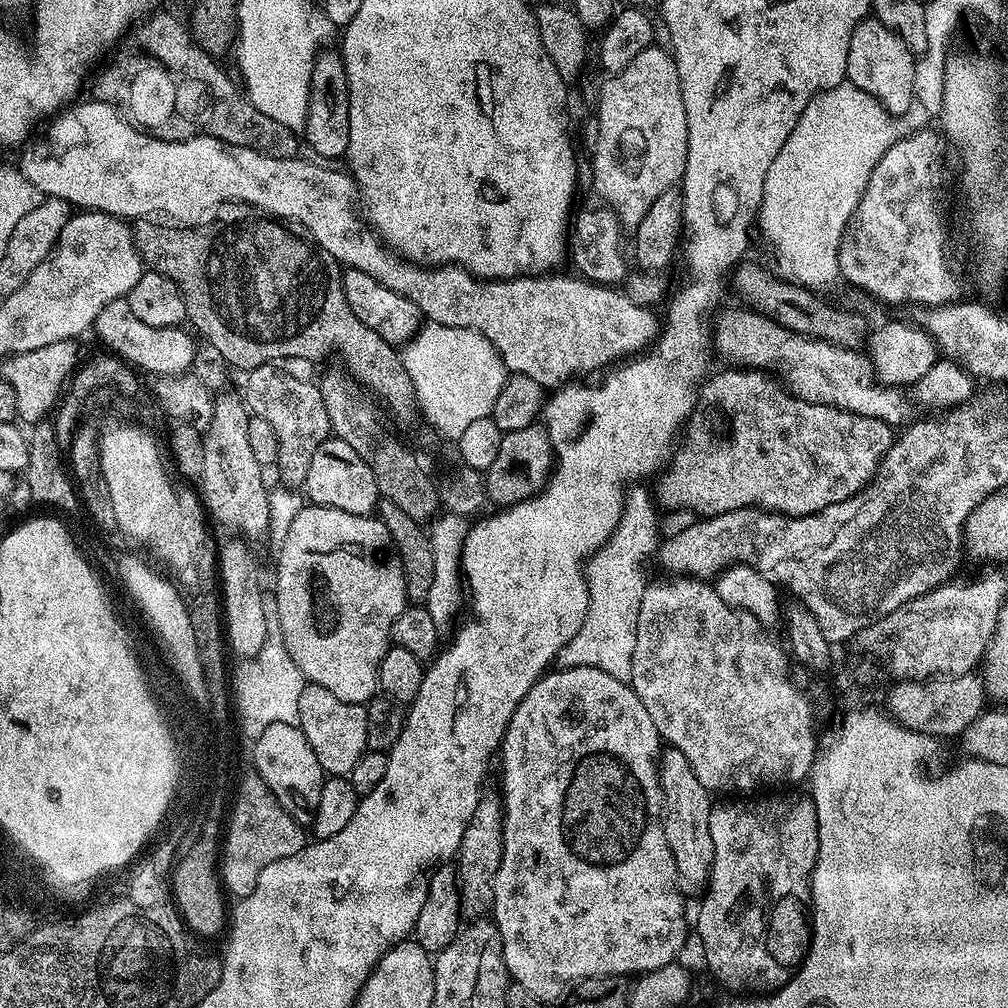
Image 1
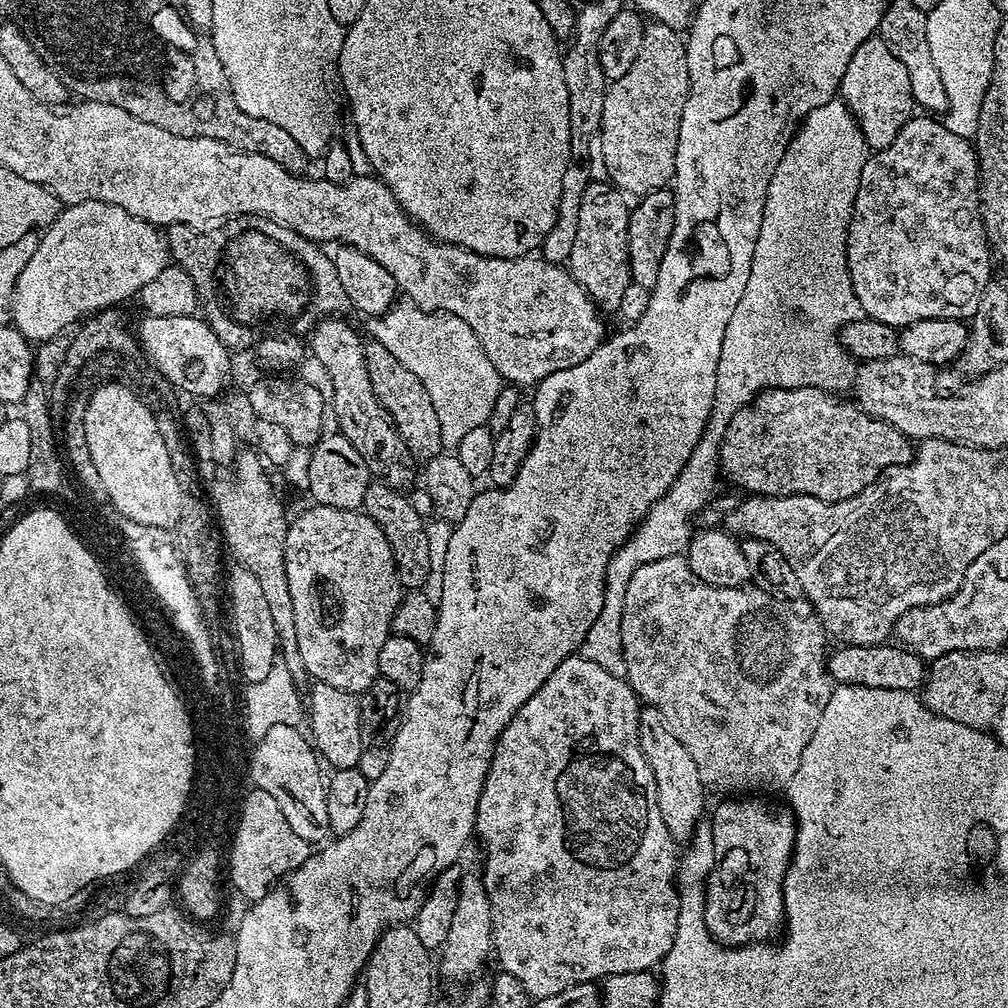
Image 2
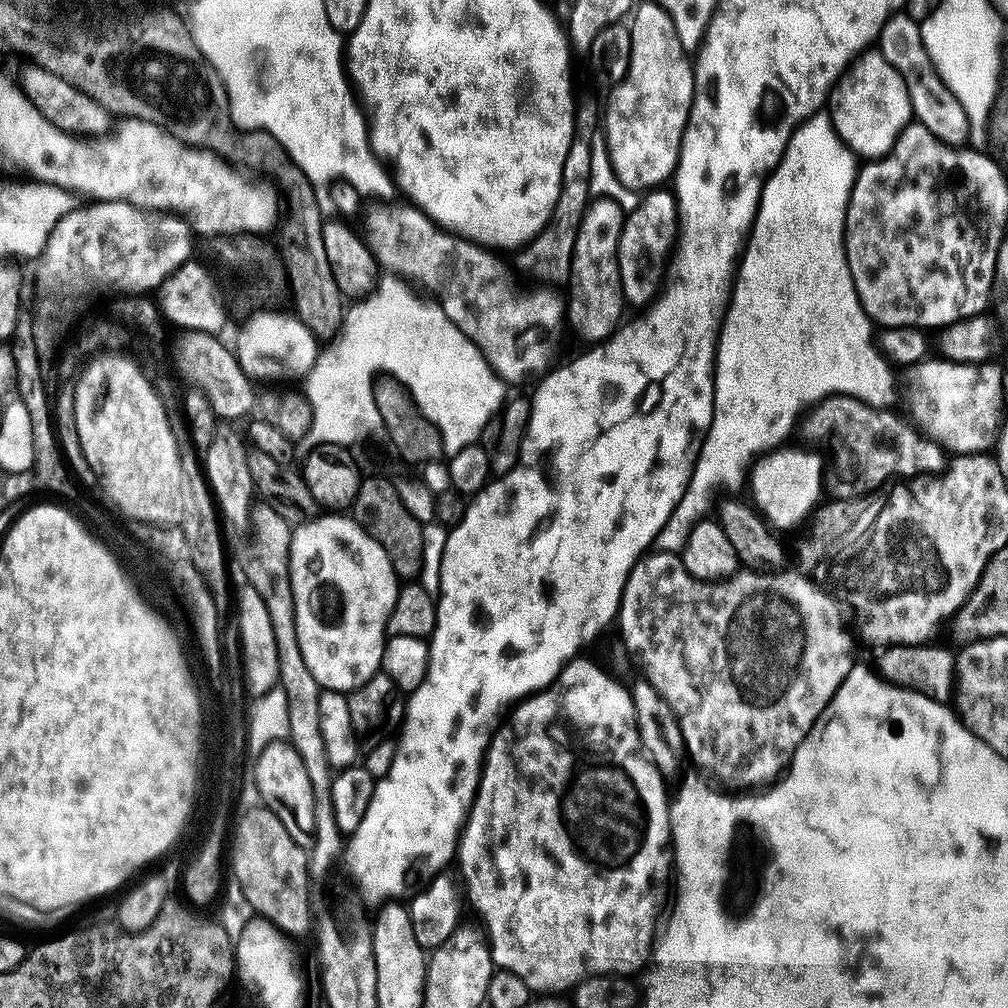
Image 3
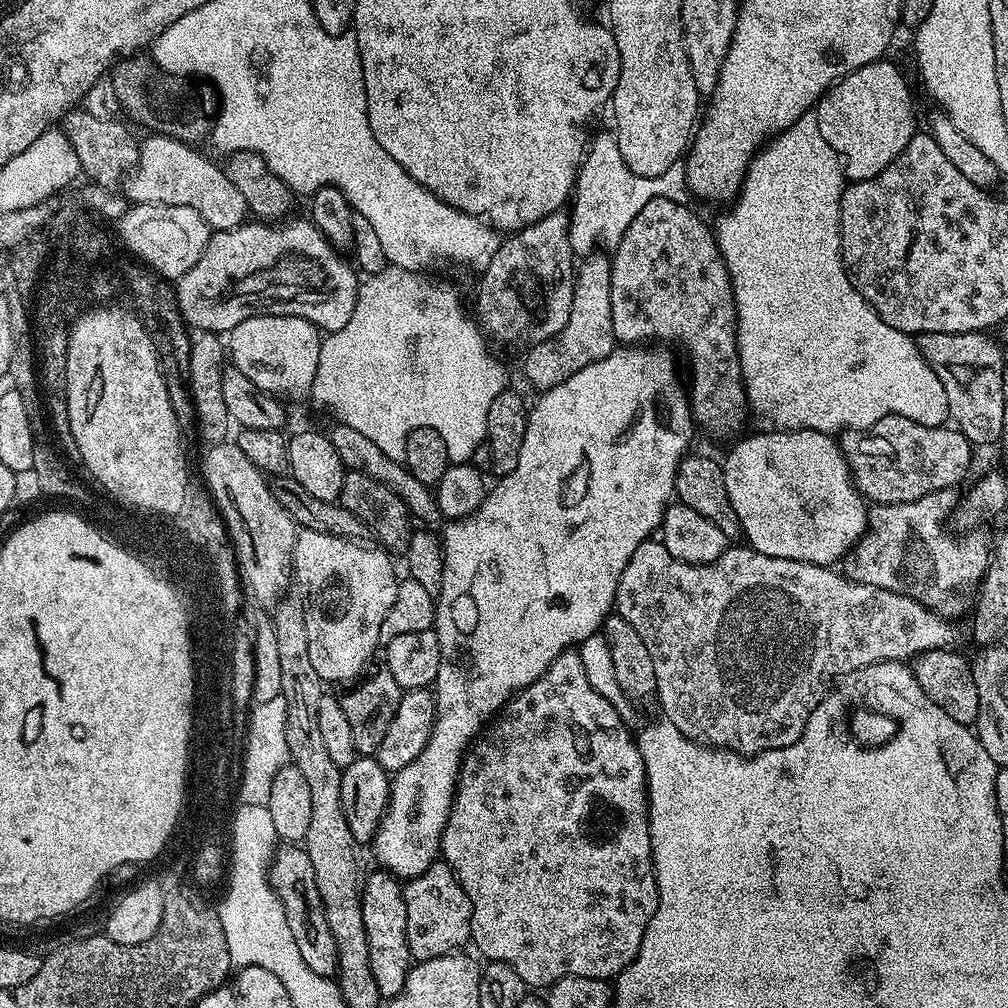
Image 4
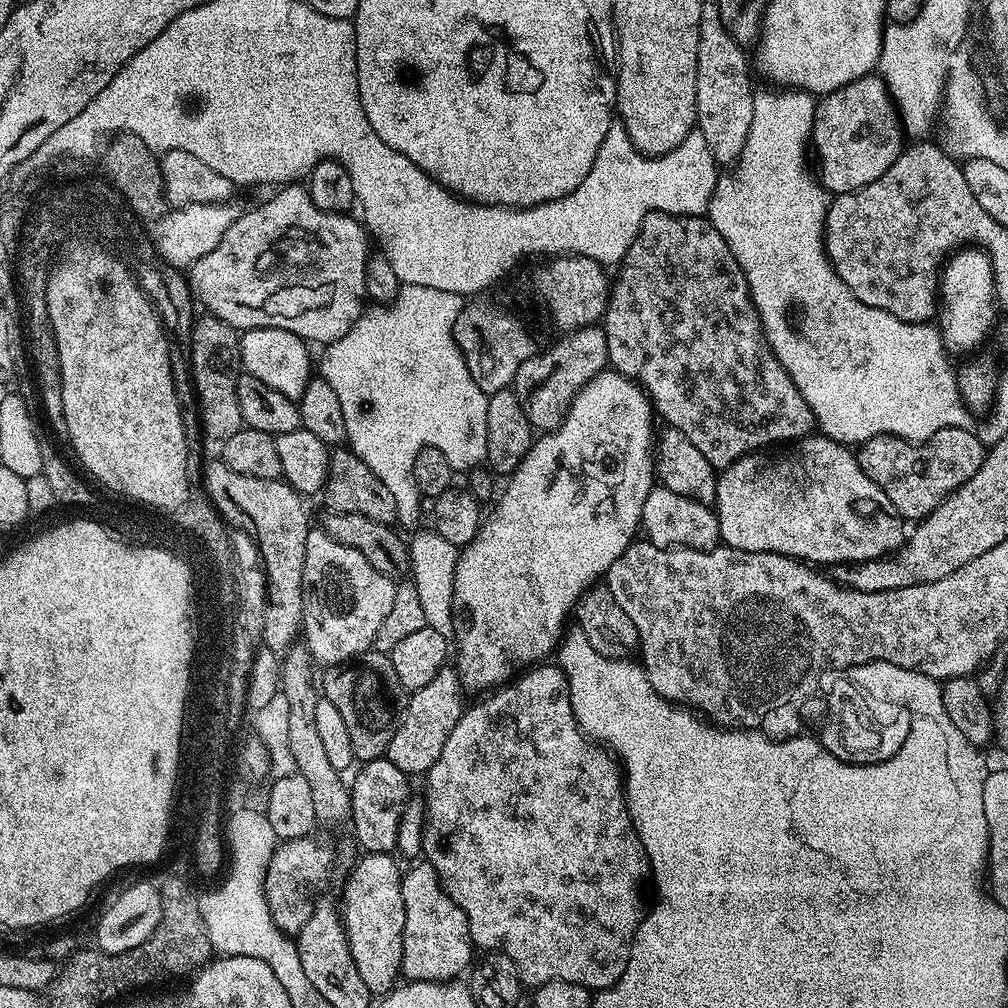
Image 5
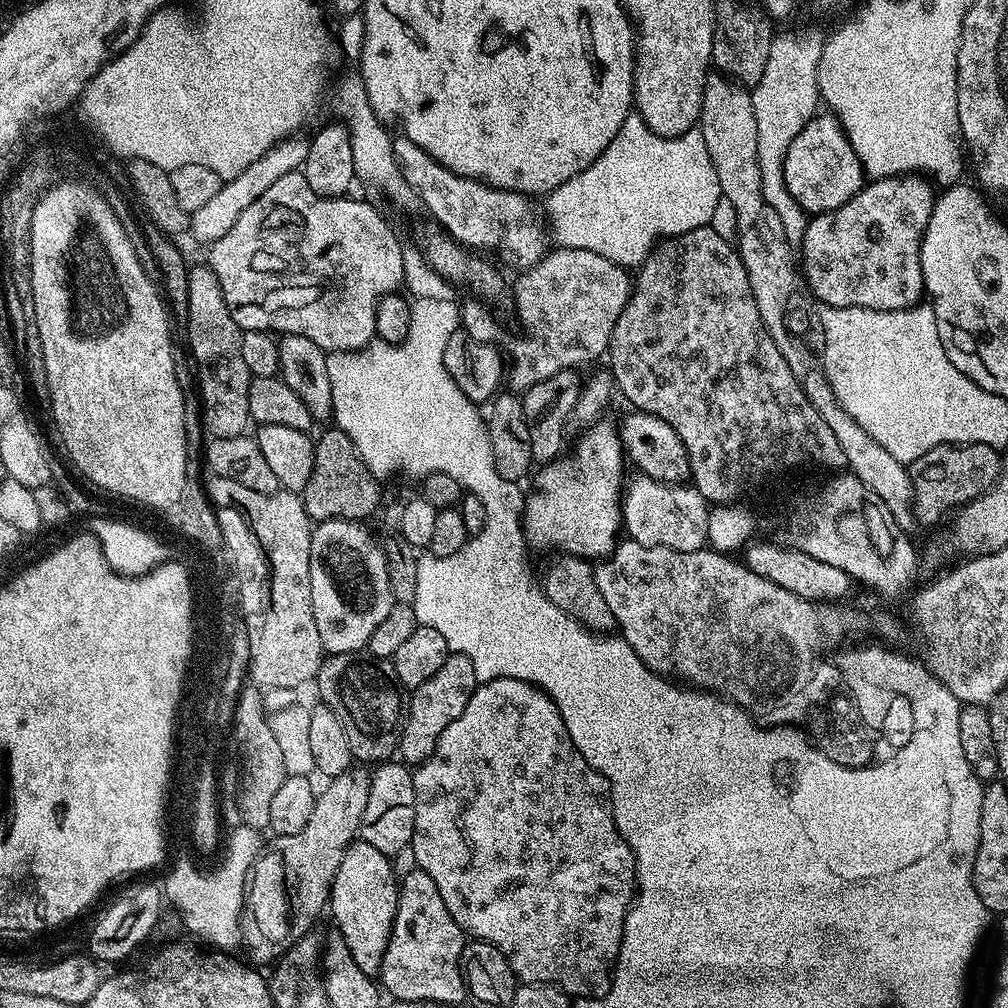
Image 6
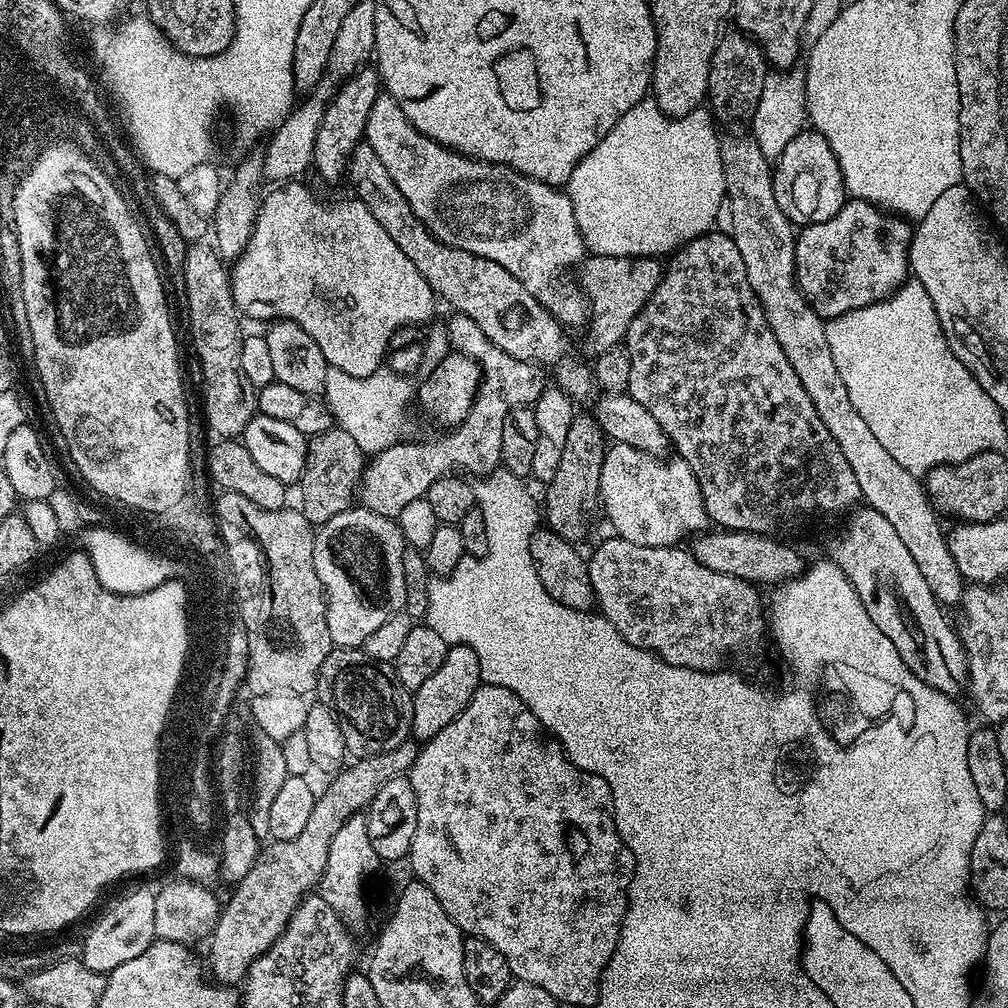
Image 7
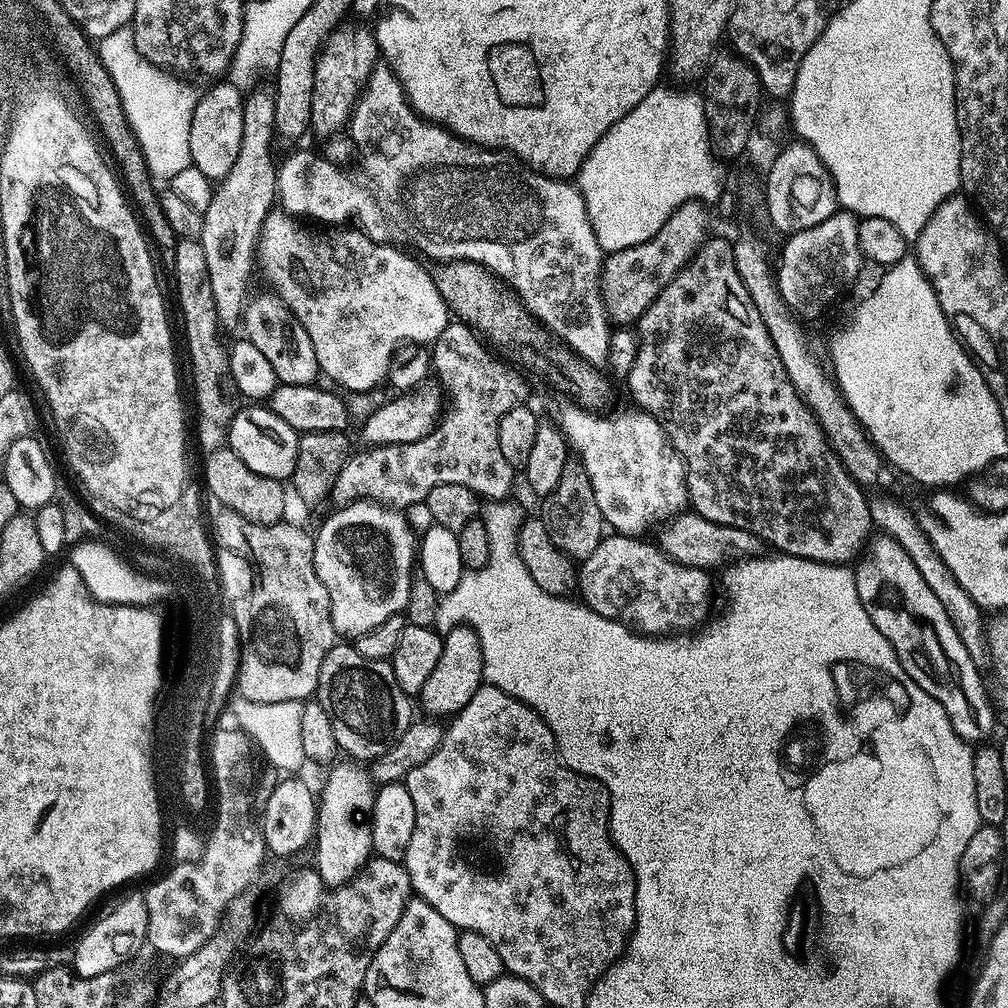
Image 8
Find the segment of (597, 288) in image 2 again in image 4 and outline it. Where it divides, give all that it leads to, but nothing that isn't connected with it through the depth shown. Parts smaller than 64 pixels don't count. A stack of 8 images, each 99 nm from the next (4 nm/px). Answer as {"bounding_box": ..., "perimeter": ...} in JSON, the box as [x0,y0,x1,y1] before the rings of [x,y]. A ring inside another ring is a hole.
{"bounding_box":[524,252,616,390],"perimeter":[[[592,252],[585,255],[581,260],[582,264],[577,265],[572,290],[570,316],[566,326],[554,337],[544,340],[542,343],[531,345],[527,349],[527,356],[524,362],[524,372],[527,378],[537,387],[538,390],[552,388],[560,381],[564,381],[572,373],[576,373],[582,366],[589,365],[592,361],[598,361],[611,353],[616,346],[616,339],[613,334],[613,319],[610,318],[610,274],[612,273],[611,259],[605,254]]]}

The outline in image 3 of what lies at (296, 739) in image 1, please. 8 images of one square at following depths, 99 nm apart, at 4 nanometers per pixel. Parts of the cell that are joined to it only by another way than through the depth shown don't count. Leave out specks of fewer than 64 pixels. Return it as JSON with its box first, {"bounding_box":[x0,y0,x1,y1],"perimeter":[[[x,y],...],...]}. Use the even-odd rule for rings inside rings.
{"bounding_box":[252,740,316,850],"perimeter":[[[276,740],[266,746],[255,757],[256,765],[252,768],[252,780],[256,783],[256,792],[261,796],[263,807],[270,809],[286,826],[290,838],[298,842],[305,850],[311,849],[316,840],[314,834],[314,790],[310,790],[310,778],[298,750],[287,740]]]}

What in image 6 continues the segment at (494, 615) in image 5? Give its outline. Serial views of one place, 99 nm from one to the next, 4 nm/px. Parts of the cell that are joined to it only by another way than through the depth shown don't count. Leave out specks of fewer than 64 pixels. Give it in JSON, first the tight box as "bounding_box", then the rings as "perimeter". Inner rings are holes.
{"bounding_box":[522,422,626,558],"perimeter":[[[597,422],[579,433],[580,441],[572,456],[561,455],[551,463],[545,463],[539,469],[540,473],[535,473],[537,492],[527,493],[522,513],[524,539],[533,549],[556,547],[555,551],[560,554],[604,558],[616,547],[616,535],[621,535],[622,532],[622,485],[626,480],[626,457],[624,447],[620,444],[619,431],[613,425],[611,428],[604,423]]]}

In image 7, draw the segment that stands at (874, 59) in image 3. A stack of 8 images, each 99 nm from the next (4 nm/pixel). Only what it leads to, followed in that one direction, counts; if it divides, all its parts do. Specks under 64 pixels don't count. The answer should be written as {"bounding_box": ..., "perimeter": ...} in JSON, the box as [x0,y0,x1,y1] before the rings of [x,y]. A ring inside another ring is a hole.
{"bounding_box":[772,130,846,226],"perimeter":[[[803,130],[787,142],[786,148],[774,161],[772,189],[782,214],[786,214],[786,218],[796,226],[826,222],[826,218],[834,218],[834,214],[838,214],[840,207],[846,203],[840,164],[828,145],[828,139],[815,130]]]}

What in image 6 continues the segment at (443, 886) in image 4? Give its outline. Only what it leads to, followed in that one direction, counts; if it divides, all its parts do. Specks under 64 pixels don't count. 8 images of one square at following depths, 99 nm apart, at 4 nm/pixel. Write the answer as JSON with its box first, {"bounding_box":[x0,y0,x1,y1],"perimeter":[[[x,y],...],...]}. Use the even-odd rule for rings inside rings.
{"bounding_box":[378,867,466,1006],"perimeter":[[[413,867],[411,871],[402,876],[398,884],[396,917],[378,973],[379,983],[387,995],[389,992],[392,1000],[421,1000],[434,1006],[460,1004],[466,1000],[464,978],[460,974],[460,955],[466,943],[466,934],[458,926],[458,922],[454,922],[450,910],[446,910],[446,902],[442,902],[442,894],[438,894],[434,878],[430,878],[430,874],[426,874],[421,868]]]}

